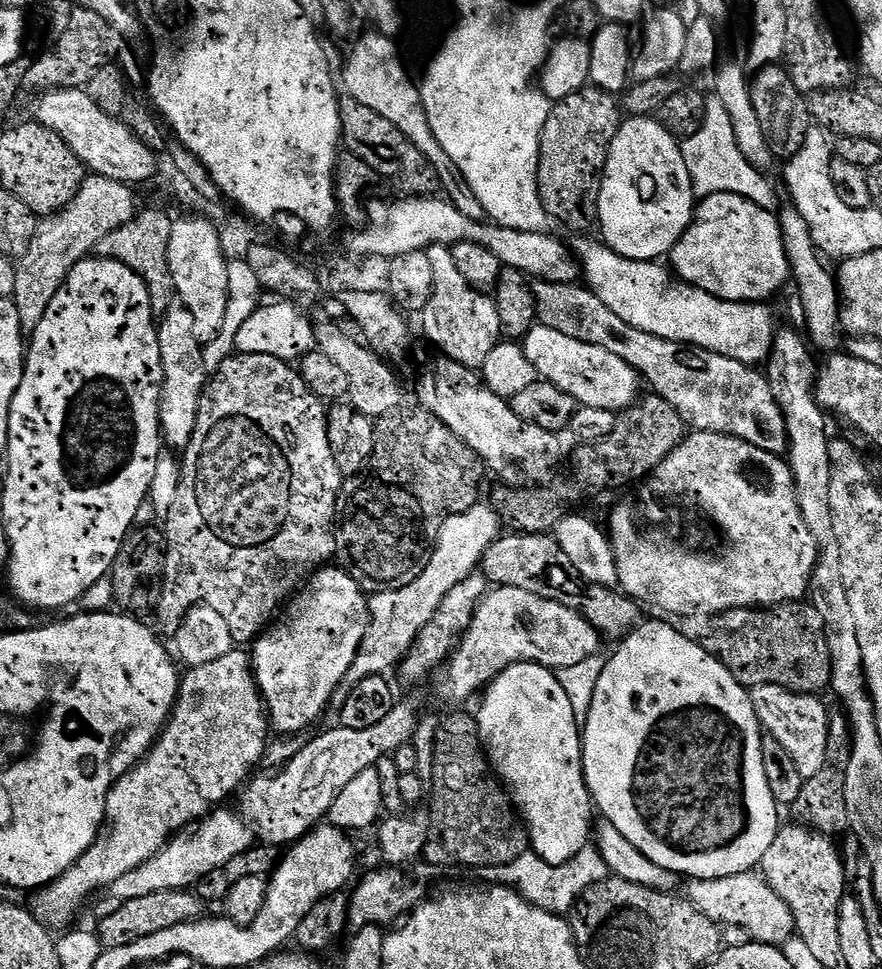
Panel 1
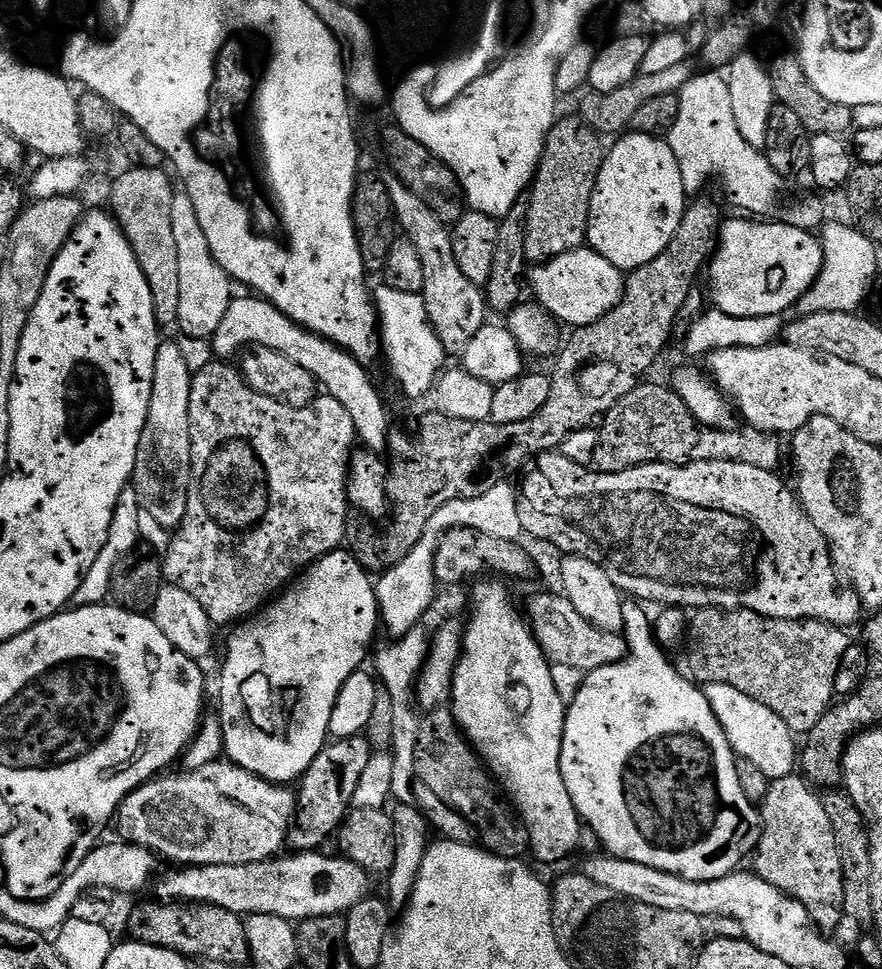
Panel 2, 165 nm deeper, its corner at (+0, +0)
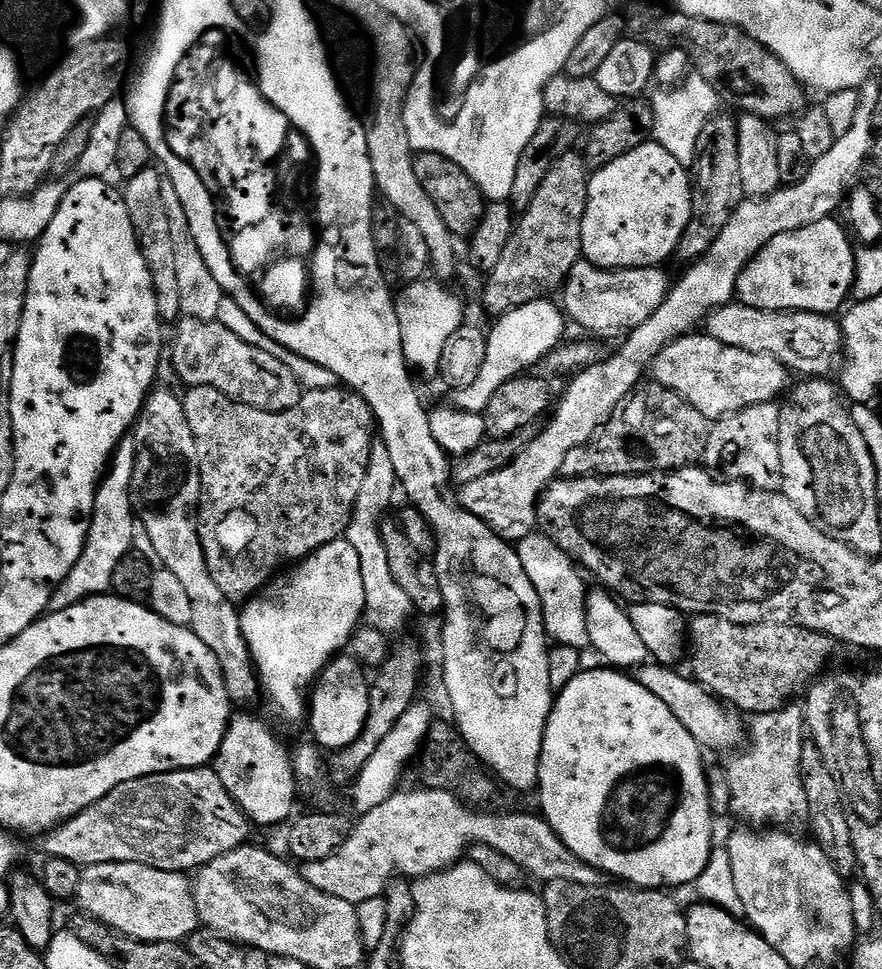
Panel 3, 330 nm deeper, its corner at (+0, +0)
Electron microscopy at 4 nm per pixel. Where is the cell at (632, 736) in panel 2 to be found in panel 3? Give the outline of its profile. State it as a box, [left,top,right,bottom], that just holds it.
[537,666,714,890]

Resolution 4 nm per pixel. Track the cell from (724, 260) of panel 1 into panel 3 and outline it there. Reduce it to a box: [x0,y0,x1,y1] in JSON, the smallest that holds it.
[735,220,856,316]

